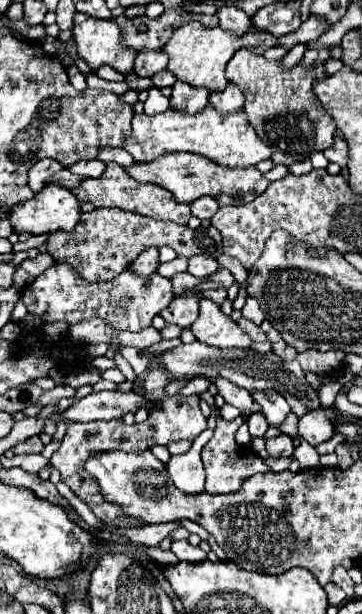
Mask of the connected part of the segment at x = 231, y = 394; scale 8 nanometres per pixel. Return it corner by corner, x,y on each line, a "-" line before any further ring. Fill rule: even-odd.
217,378
217,380
215,380
215,386
219,388
219,394
225,398
227,404
231,404
231,406
235,406
235,408
239,408
239,410
249,410
249,412
259,412
259,410
261,410
259,404
251,398
249,390
239,388
239,386
231,384
231,382
225,380
225,378

